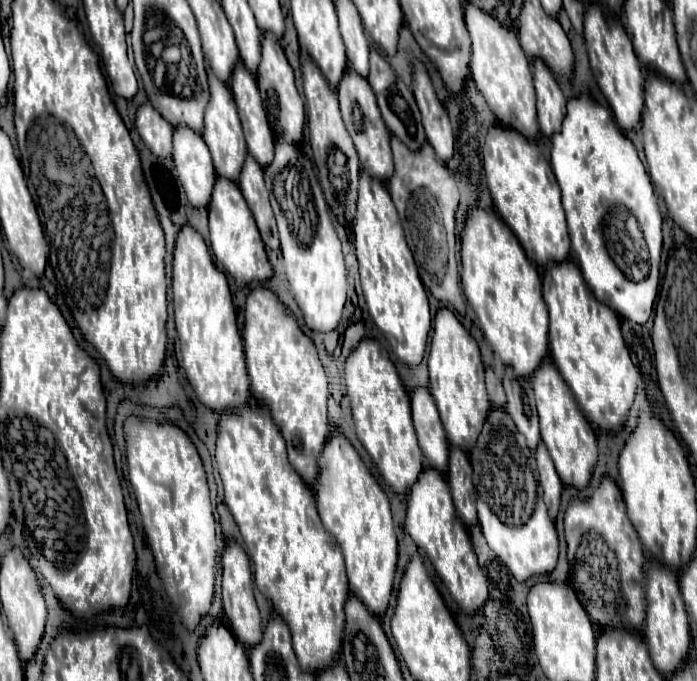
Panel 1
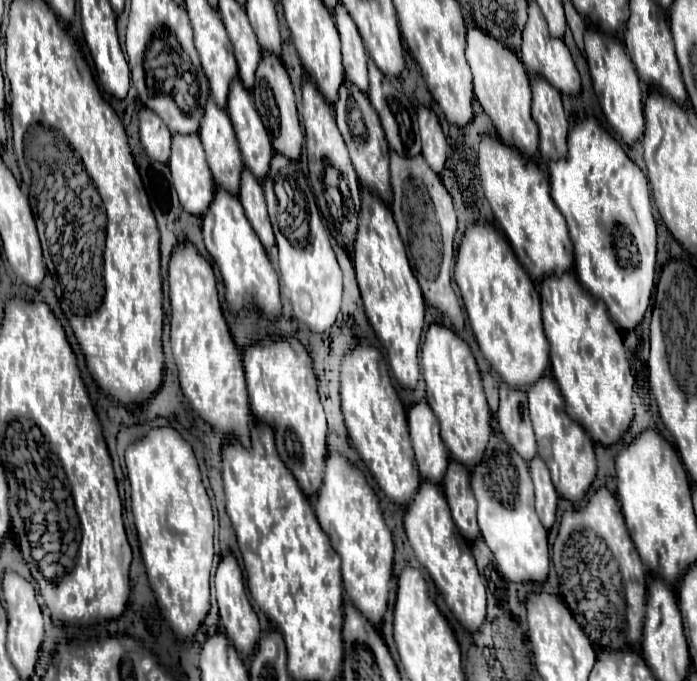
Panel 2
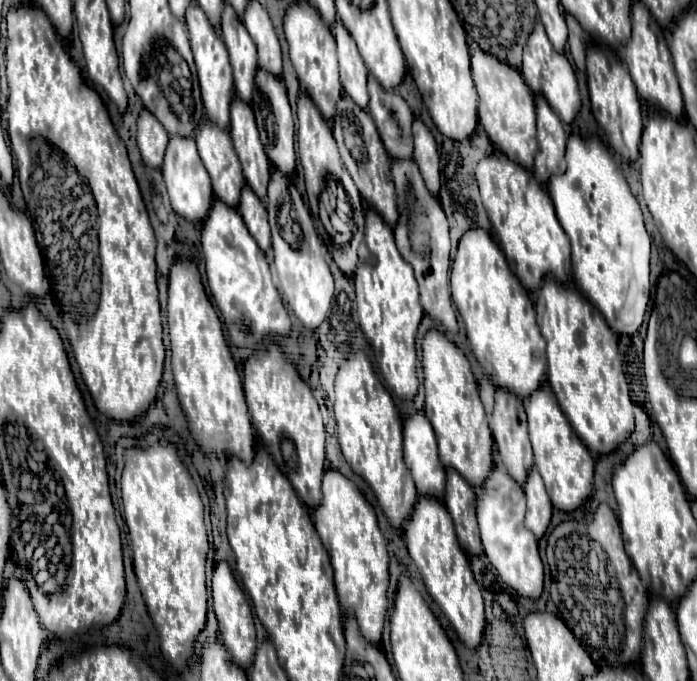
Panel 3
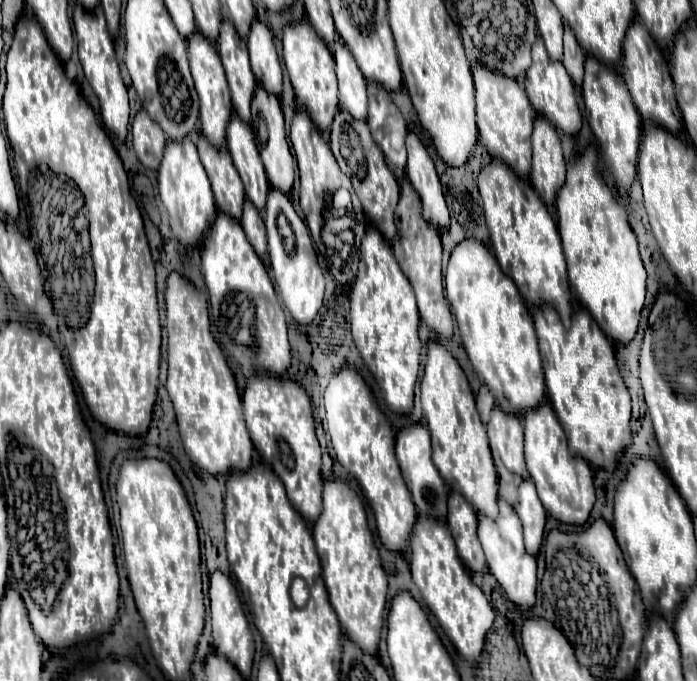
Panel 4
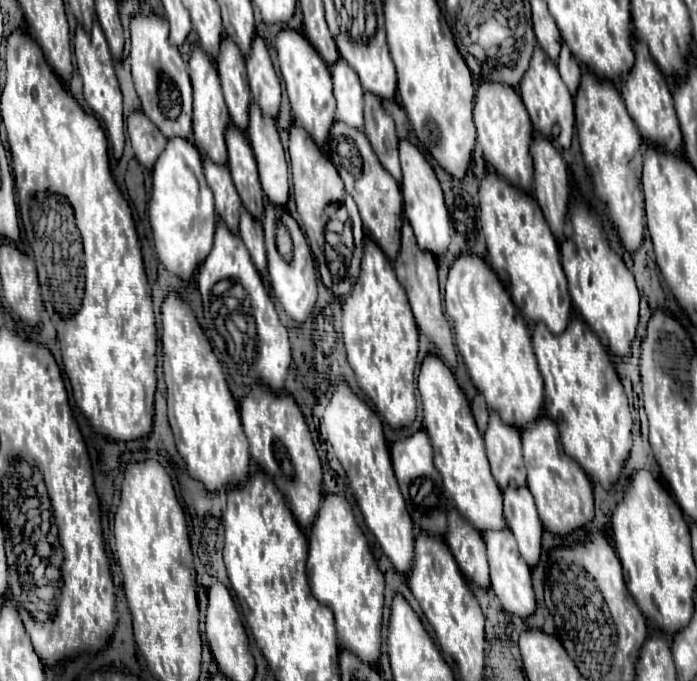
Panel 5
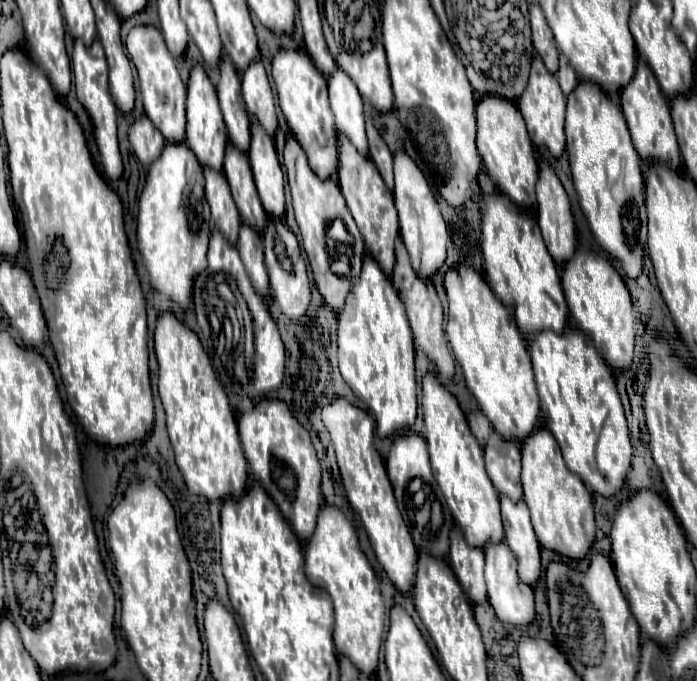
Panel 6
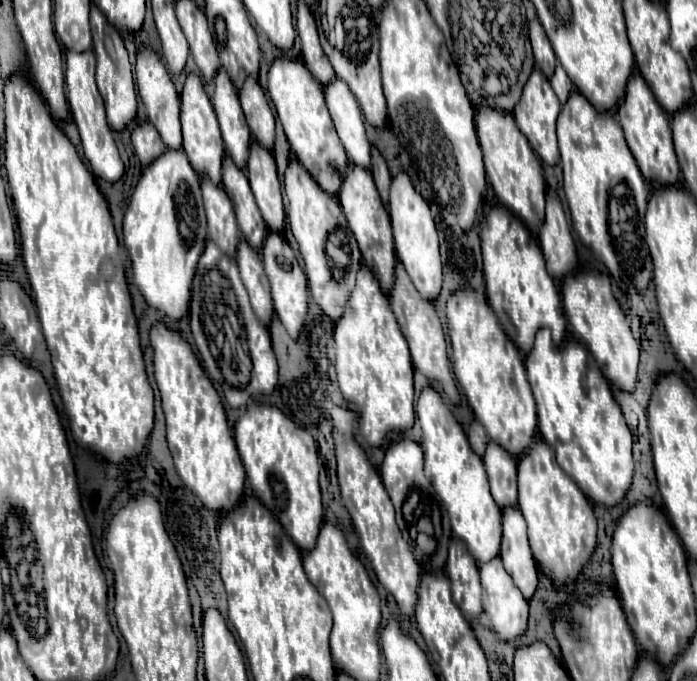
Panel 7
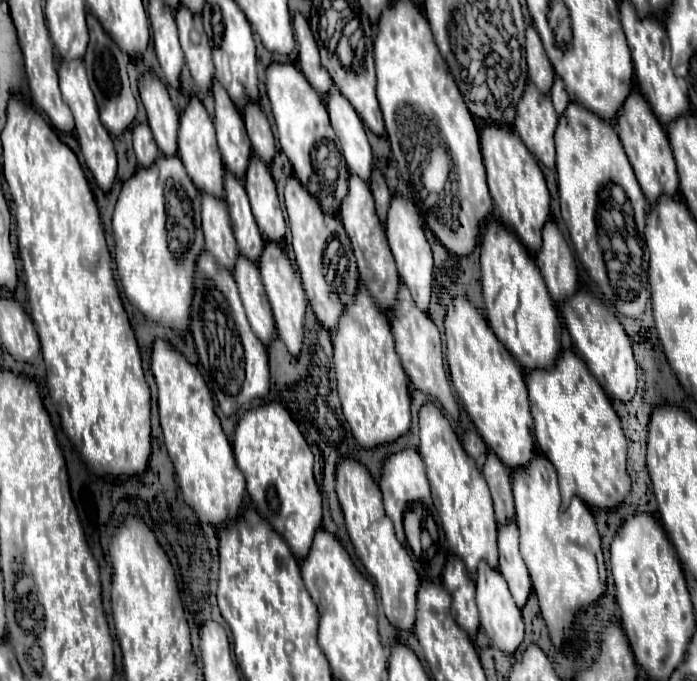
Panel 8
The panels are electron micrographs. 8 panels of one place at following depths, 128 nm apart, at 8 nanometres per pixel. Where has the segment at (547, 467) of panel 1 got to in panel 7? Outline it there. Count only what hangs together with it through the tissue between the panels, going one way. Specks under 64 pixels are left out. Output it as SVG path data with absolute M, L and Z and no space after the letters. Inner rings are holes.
M510 506L502 510L504 524L502 524L502 548L500 556L504 562L506 572L512 576L516 586L522 590L526 598L532 598L538 586L538 566L530 550L528 534L526 534L526 520L518 506Z

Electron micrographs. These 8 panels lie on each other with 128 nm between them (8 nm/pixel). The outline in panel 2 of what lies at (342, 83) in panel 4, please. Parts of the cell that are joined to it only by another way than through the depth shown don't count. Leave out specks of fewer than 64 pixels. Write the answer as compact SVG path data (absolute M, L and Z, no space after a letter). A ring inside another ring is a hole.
M338 2L338 6L334 8L334 20L336 20L336 28L340 32L340 40L342 40L342 58L344 58L346 80L356 84L358 88L362 88L362 92L366 92L366 88L368 88L368 70L366 70L368 54L366 54L362 36L342 2Z

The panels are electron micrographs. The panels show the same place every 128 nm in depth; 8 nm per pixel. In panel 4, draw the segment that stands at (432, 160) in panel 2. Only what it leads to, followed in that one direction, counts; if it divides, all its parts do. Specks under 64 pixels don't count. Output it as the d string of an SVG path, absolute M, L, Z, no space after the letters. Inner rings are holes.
M414 132L408 134L406 148L408 148L406 176L414 184L416 192L422 196L424 216L432 224L438 224L440 230L446 230L450 224L450 216L448 216L448 206L442 194L442 186L440 186L434 162L424 142Z

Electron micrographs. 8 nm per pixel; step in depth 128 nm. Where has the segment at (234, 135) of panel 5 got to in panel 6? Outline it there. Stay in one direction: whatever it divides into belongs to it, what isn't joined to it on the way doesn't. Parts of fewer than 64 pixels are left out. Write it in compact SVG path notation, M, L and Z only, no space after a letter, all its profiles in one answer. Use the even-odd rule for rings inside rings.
M228 144L226 158L224 158L224 174L230 184L234 202L240 210L240 216L246 224L250 224L254 230L262 232L266 226L266 212L262 208L262 202L258 198L258 190L254 184L254 176L250 170L248 156L240 152L234 144Z

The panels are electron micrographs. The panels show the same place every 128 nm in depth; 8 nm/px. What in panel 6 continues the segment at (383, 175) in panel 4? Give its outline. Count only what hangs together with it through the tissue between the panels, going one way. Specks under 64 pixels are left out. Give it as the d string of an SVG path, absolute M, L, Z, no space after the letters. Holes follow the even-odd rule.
M340 134L338 138L338 186L346 198L346 204L362 232L362 238L366 242L366 250L378 260L380 268L390 276L392 266L394 266L394 244L400 236L400 226L398 226L398 212L394 206L394 196L386 188L376 164L368 158L362 156L356 146Z

